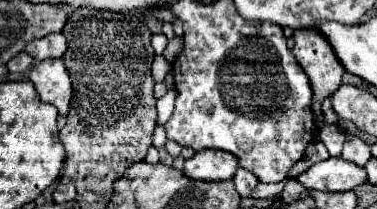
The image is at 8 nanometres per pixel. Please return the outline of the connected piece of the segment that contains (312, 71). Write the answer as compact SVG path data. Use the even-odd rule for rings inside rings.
M313 28L295 30L293 40L295 40L293 54L301 64L303 72L309 76L313 88L311 110L315 114L315 124L323 128L321 104L341 86L341 76L345 70L341 68L341 62L337 60L335 52L329 48L329 42Z

